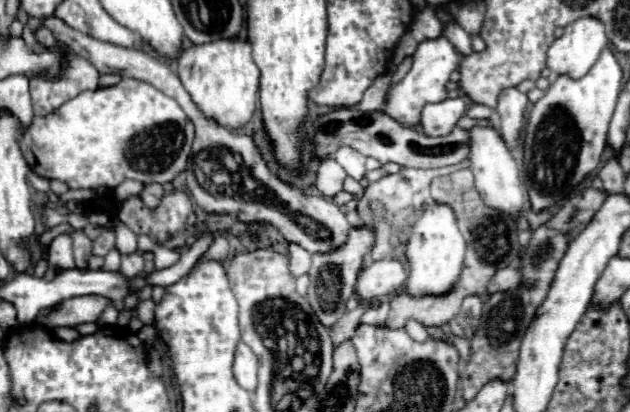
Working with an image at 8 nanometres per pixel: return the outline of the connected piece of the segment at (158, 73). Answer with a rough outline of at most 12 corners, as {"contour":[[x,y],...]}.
{"contour":[[44,20],[58,42],[100,74],[144,80],[182,106],[190,94],[152,54],[94,40],[62,20]]}

